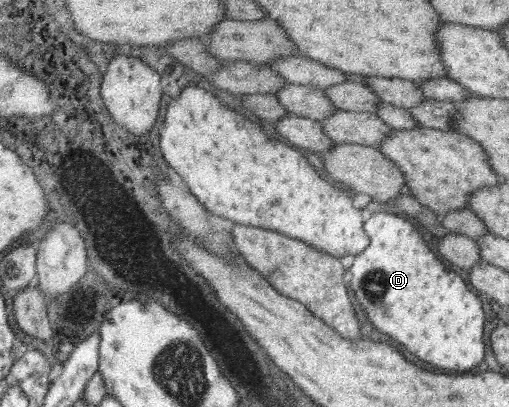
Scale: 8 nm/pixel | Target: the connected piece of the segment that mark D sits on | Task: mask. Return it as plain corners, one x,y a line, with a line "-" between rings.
389,212
373,213
364,223
370,237
370,246
361,256
355,256
355,264
349,269
353,278
348,280
357,300
367,310
369,320
385,334
403,344
403,348
417,358
445,368
445,370
471,370
483,362
487,346
485,346
485,312
481,298
471,290
471,286
457,274
452,272
447,262
429,248
427,240
419,232
417,226
405,220
401,215

